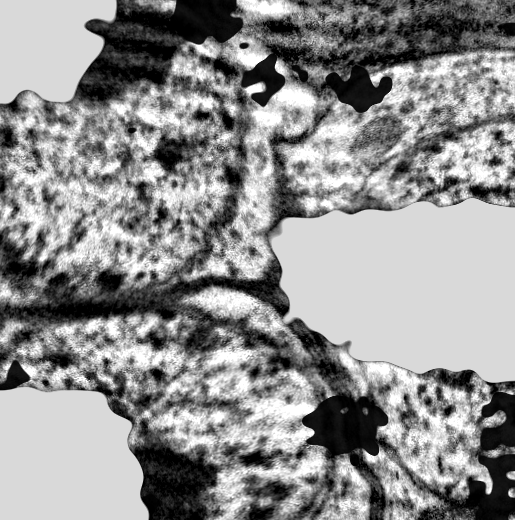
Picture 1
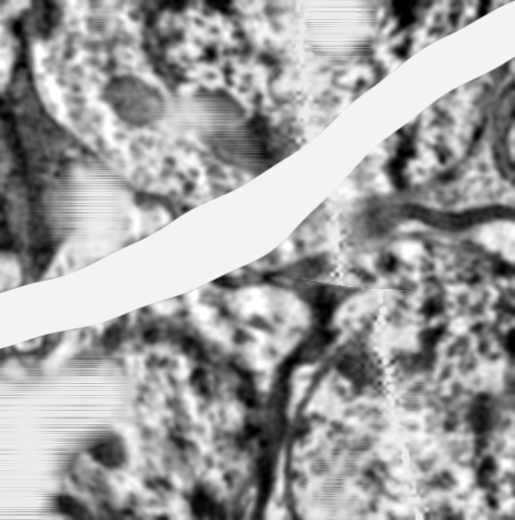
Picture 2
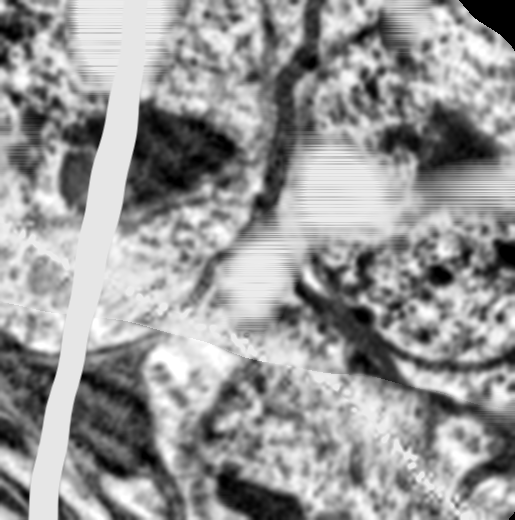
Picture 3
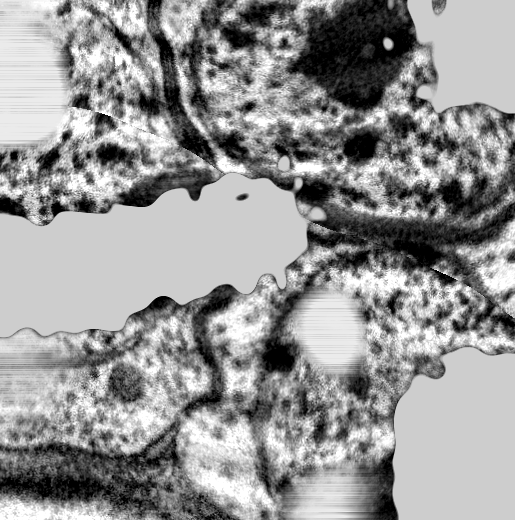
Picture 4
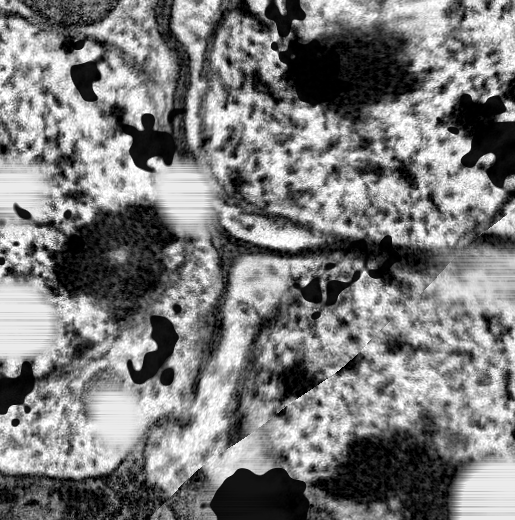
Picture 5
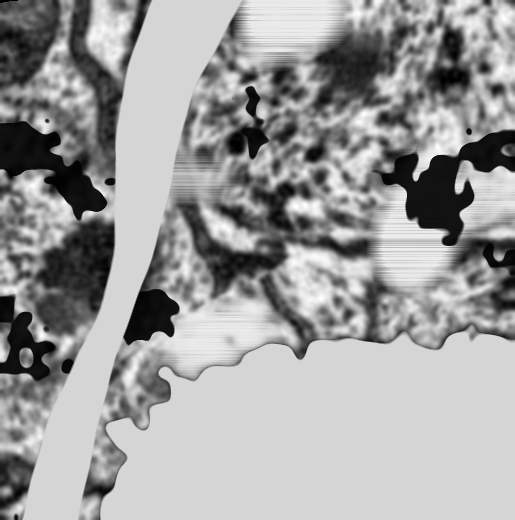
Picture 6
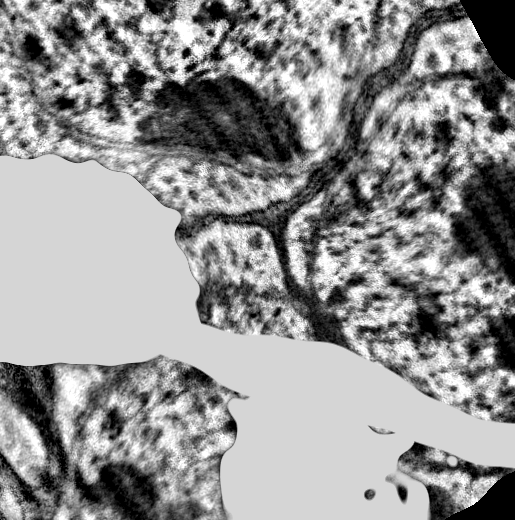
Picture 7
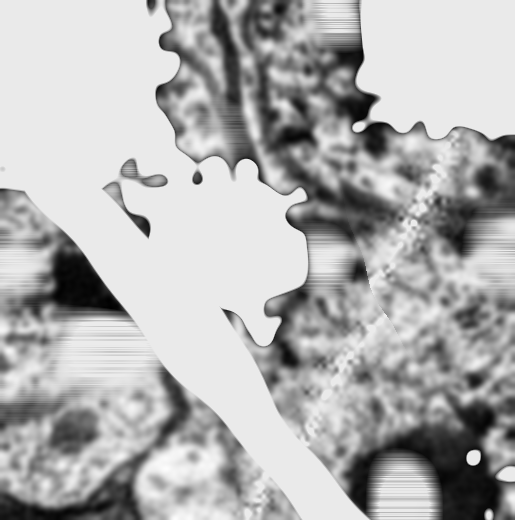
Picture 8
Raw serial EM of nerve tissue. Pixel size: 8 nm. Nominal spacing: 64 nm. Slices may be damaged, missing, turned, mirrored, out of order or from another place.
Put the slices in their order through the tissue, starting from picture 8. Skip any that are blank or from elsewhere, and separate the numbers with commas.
8, 4, 1, 5, 7, 3, 6, 2

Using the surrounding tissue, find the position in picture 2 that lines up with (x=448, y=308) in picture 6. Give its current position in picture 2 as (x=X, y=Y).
(x=208, y=448)

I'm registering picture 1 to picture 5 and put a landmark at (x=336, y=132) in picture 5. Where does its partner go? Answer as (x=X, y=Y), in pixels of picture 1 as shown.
(x=164, y=419)

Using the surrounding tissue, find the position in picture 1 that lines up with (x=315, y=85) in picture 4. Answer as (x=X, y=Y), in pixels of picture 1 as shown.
(x=189, y=456)

